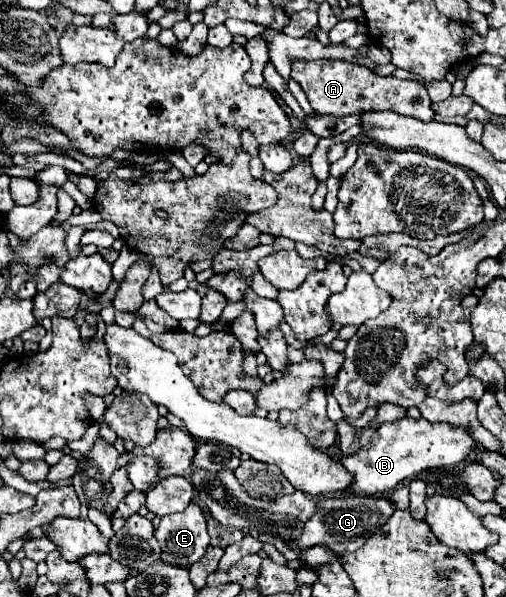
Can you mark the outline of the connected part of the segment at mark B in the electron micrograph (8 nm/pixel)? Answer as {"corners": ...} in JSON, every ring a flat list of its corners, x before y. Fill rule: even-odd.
{"corners":[[404,417,394,423,382,423,370,447,360,449,352,455,344,455,340,463,354,473,354,481,344,495,382,495,394,489,400,481,412,479,418,473,432,469,432,467,454,467,456,463,464,461,470,451,474,449,476,441,468,435,464,427,454,427,448,423,430,423,424,417,412,419]]}

